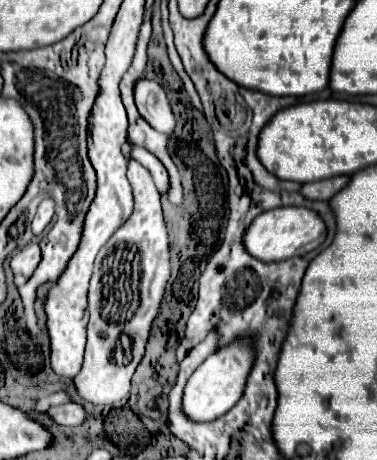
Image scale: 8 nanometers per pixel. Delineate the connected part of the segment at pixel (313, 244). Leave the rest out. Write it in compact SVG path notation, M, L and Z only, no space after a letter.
M274 208L270 212L262 212L254 218L254 224L246 230L246 236L242 236L242 244L250 256L262 260L262 262L280 262L294 256L304 256L310 250L316 250L326 238L326 228L320 216L308 208Z

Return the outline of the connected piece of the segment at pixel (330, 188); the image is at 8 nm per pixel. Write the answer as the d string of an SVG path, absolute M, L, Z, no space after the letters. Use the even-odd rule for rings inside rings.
M334 176L328 180L318 180L318 182L310 182L310 184L302 184L302 196L308 200L330 200L334 194L338 194L346 184L348 184L348 176Z

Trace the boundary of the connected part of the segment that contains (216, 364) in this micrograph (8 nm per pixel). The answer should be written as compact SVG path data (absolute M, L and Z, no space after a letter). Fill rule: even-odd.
M238 340L234 344L228 344L226 348L216 350L188 378L182 394L182 412L194 422L212 422L218 416L224 416L240 400L252 362L254 362L254 346L248 340Z

